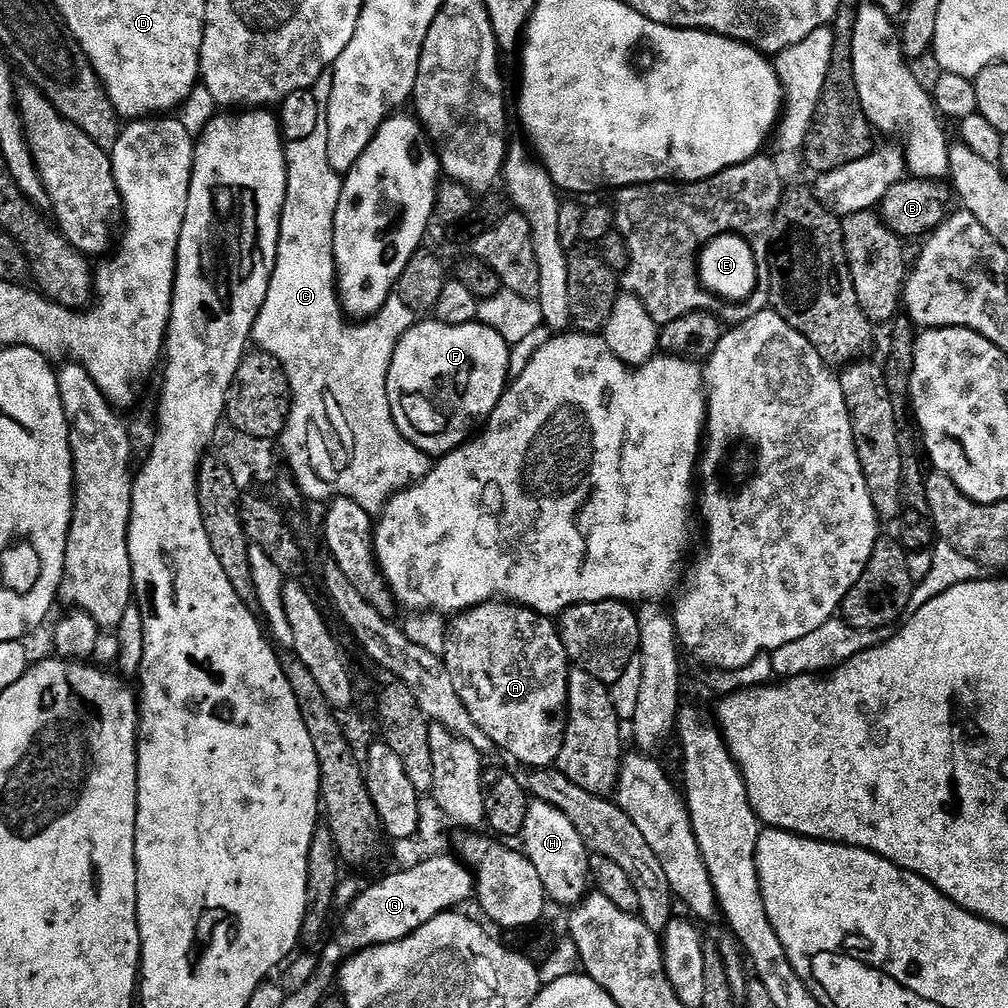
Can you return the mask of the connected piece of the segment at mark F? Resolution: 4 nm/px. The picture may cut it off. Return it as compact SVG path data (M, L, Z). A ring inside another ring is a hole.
M435 318L428 319L425 324L414 325L409 332L407 329L396 341L388 371L388 397L392 417L400 433L425 457L439 458L465 443L473 435L472 427L487 420L494 406L498 406L504 389L510 383L508 363L512 353L502 334L490 325L473 322L450 326Z

